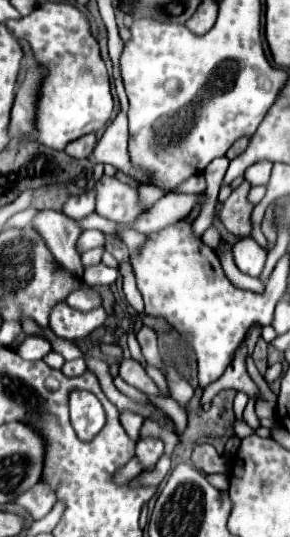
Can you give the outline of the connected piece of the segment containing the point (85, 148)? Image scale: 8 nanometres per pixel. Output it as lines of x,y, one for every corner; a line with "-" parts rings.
91,133
91,135
83,135
81,139
71,141
71,143
65,147
65,153
67,153
69,157
73,157
73,159
87,159
87,157
93,153
95,143
97,143
97,139
95,139
93,133

